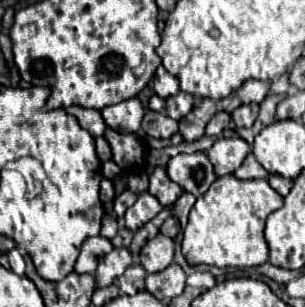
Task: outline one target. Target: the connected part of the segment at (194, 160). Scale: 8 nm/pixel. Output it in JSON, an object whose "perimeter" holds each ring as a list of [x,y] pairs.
{"perimeter":[[[205,152],[193,154],[177,154],[167,162],[167,174],[173,182],[177,182],[185,192],[201,196],[217,178],[211,162]]]}

